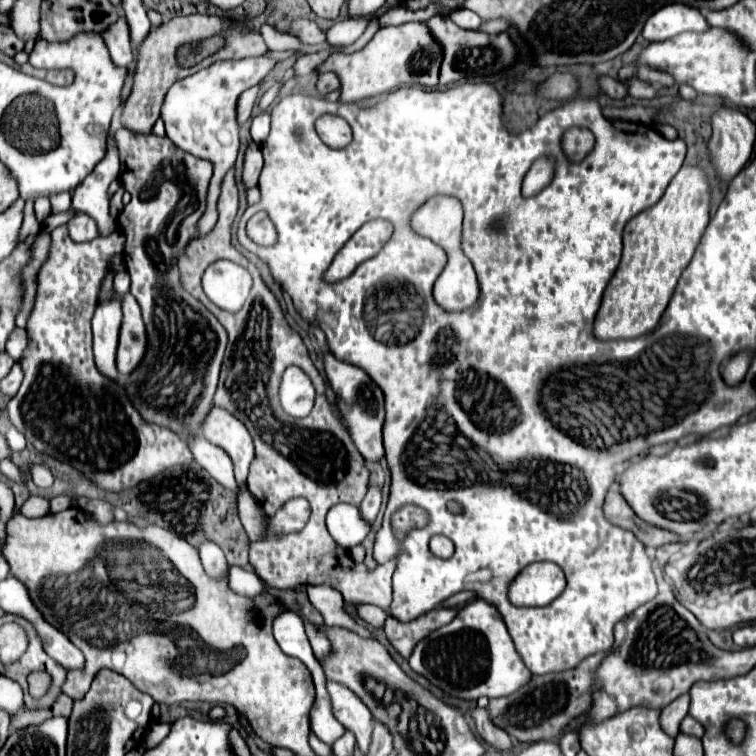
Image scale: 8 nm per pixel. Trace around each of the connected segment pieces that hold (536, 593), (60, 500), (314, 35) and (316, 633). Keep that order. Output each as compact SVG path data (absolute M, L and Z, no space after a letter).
M552 562L526 566L508 586L508 600L514 606L546 606L566 588L564 572Z
M62 494L62 496L56 496L50 500L50 514L56 514L56 512L62 512L70 506L70 500L74 498L74 494Z
M296 20L292 32L298 34L300 42L324 42L324 32L310 20Z
M310 622L310 626L306 626L306 634L308 634L308 640L310 640L312 648L314 648L316 658L318 658L318 660L324 658L324 656L330 652L330 642L328 642L328 638L326 638L312 622Z

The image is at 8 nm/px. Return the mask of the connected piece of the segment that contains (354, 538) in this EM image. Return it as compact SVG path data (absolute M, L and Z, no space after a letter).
M336 504L328 512L326 524L330 536L344 550L352 550L356 544L360 544L370 530L370 524L364 522L358 512L358 506L352 504Z

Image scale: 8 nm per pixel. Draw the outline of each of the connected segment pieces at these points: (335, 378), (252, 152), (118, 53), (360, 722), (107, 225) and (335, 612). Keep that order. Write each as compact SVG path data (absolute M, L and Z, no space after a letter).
M314 330L314 334L316 334L316 340L318 340L320 348L326 354L326 360L324 360L326 376L330 380L330 386L332 386L334 394L336 394L336 404L338 404L338 410L340 410L342 418L346 420L348 434L350 434L352 442L356 444L358 452L364 456L366 462L380 462L384 458L384 446L382 446L384 396L382 396L382 390L368 378L368 374L362 368L336 360L330 354L330 350L328 350L328 346L324 342L324 334L320 330Z
M250 142L244 152L244 168L242 168L244 186L256 184L260 172L262 172L262 152L256 142Z
M120 16L108 30L102 32L102 38L110 50L112 62L118 66L128 66L132 62L132 46L130 46L130 30L124 16Z
M328 680L326 690L330 694L334 718L346 730L354 732L360 752L366 754L370 748L370 738L372 738L372 714L368 712L364 702L356 694L352 694L352 690L344 688L342 684Z
M110 134L108 152L106 152L104 160L72 192L72 206L76 210L88 212L88 216L94 218L100 236L110 236L116 230L116 228L112 228L114 218L108 214L110 198L108 198L106 190L108 190L110 182L118 178L118 174L120 174L120 160L118 160L118 152L116 152L116 146L114 146L112 134Z
M306 586L306 594L308 594L312 606L324 616L324 622L328 626L348 628L362 638L375 639L370 630L358 623L351 615L346 614L346 610L344 610L346 602L338 590L332 590L330 586Z

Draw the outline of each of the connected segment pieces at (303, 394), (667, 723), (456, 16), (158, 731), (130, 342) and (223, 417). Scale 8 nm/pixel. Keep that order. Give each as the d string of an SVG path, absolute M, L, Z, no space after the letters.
M286 374L282 376L280 384L280 402L282 408L294 416L294 418L304 418L310 414L314 406L314 396L310 386L298 386L298 378L288 378Z
M684 694L680 698L676 698L672 704L668 704L662 712L660 712L660 726L662 730L670 736L670 738L676 738L676 734L680 732L678 726L682 722L682 718L688 714L688 702L690 702L690 696Z
M456 10L456 12L452 12L450 18L460 28L470 28L470 30L476 30L480 26L480 22L482 22L480 16L476 12L472 12L472 10Z
M154 722L154 724L148 728L148 732L144 734L144 738L142 738L144 748L154 748L154 746L158 746L158 744L168 736L168 732L170 732L170 724L158 724L158 722Z
M130 292L122 296L120 304L124 318L118 336L116 368L122 376L126 376L128 372L132 372L132 368L136 368L136 364L140 364L140 356L144 356L146 352L146 330L138 302Z
M214 406L202 426L202 434L208 442L222 448L232 458L236 482L244 486L248 466L254 458L254 444L244 424L240 424L240 420L236 420L230 412Z

